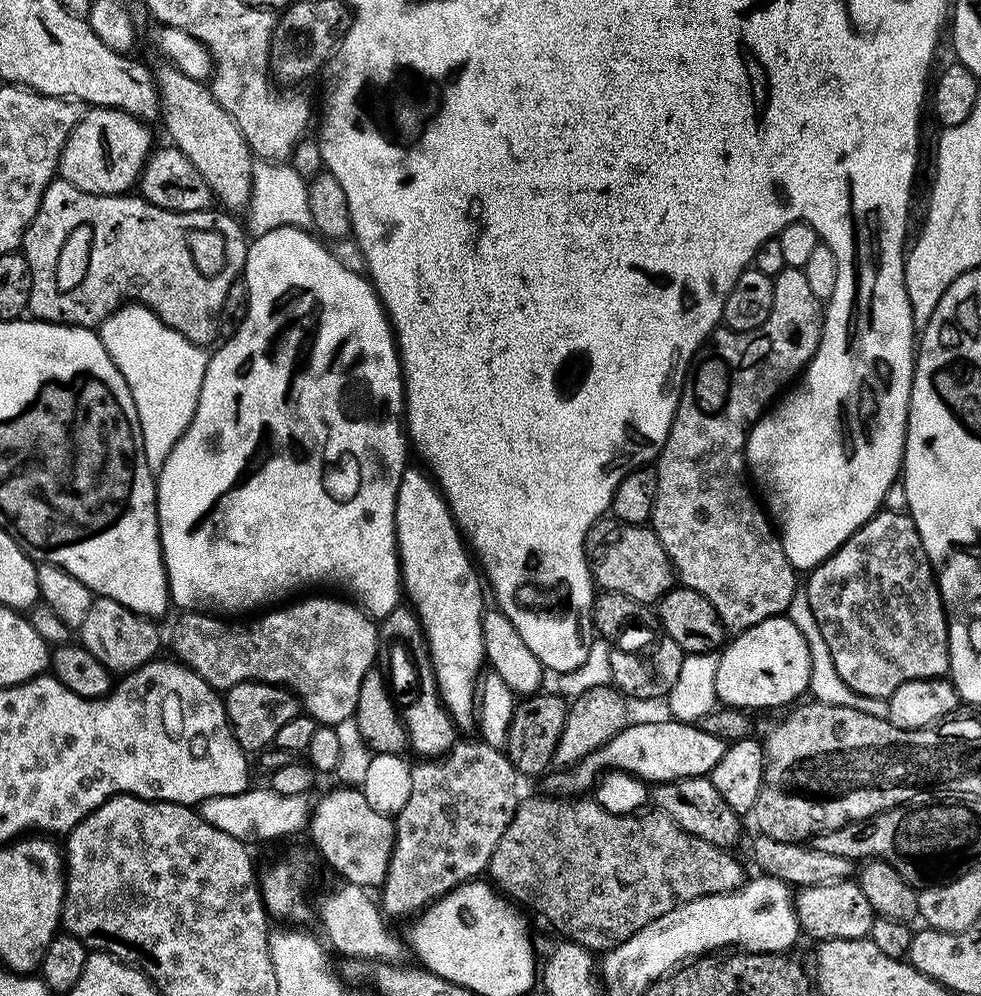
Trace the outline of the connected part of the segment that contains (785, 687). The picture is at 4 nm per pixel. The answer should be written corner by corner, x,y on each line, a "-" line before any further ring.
787,615
771,616
733,636
736,637
733,640
731,637
719,653
715,676
719,693
732,692
731,707
737,710
780,708
783,704
791,705
799,701
799,696
809,691
810,646
802,631
798,630
798,626

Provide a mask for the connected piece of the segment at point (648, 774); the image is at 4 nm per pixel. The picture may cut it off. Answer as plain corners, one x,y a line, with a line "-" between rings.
673,718
666,720
652,720
649,724
629,723
626,728
616,733
614,739
603,744
598,750
586,754
577,764
565,767
563,770
553,771
551,774
543,777
544,784
549,793
563,794
565,797
572,798
577,794
584,794
589,790
595,789
603,773
611,769
620,769
628,772
632,776
639,777
644,782
655,782
656,784
666,783
672,780
688,779
691,776
707,777
714,768
721,762
723,755
726,754
729,741
718,738
714,734
706,734
695,723
684,723

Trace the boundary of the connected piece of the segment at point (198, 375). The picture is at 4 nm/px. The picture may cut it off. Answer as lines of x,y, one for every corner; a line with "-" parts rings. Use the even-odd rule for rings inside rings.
158,315
148,318
152,320
116,319
109,318
100,323
99,338
130,386
138,410
143,451
166,454
174,450
178,438
184,436
194,418
209,353
201,345
187,340
178,330
166,326

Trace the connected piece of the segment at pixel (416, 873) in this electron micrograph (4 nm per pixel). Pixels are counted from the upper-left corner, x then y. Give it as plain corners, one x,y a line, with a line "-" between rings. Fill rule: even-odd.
457,739
444,755
424,758
418,763
421,764
416,762
411,765
410,798
394,816
392,857
388,863
388,873
384,875
384,893
378,896
378,904
388,918
415,917
450,890
477,879
487,869
494,846
498,846
498,838
502,838
506,826
510,826
510,818
514,818
518,803
516,768
501,749
499,752
484,740

